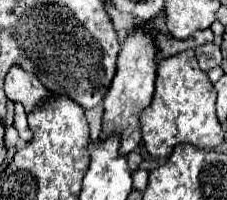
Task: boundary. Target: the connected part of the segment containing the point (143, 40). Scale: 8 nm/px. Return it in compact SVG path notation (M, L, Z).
M130 33L118 55L118 71L116 77L104 97L104 115L102 115L102 137L120 135L120 153L126 157L140 145L140 129L138 129L138 113L150 105L154 93L156 79L156 63L154 63L154 45L150 45L150 37L146 33Z

